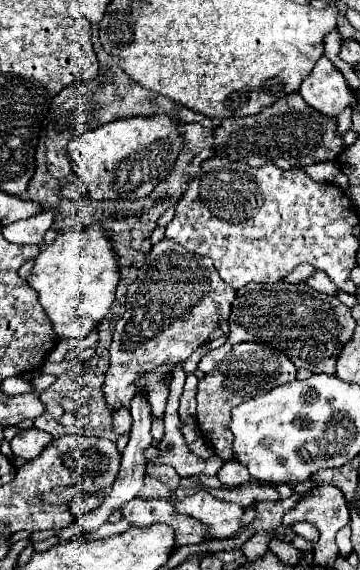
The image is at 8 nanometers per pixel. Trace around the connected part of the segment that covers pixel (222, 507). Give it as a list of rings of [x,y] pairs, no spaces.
[[[197,491],[195,495],[187,497],[185,501],[179,501],[173,505],[177,513],[191,515],[193,519],[199,519],[207,525],[207,533],[211,539],[227,539],[233,537],[233,533],[241,525],[243,507],[235,503],[225,503],[215,497],[211,497],[207,491]]]

